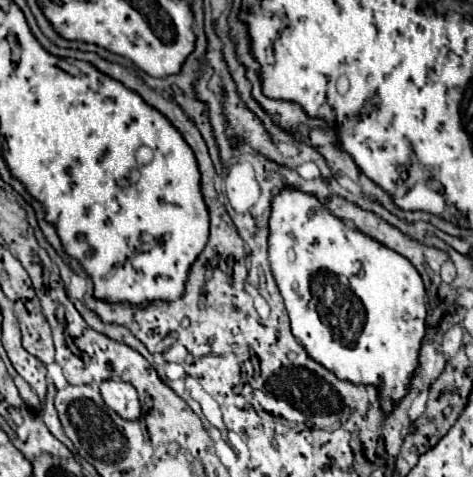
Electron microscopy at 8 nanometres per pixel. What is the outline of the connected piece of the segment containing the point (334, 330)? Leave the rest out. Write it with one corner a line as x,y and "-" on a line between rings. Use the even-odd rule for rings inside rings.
283,186
271,198
269,264
271,264
273,278
275,278
275,282
277,282
279,290
281,290
281,296
285,300
287,314
291,318
293,336
305,346
305,350
309,352
309,356
313,360
317,360
319,364
323,364
325,368
335,372
341,380
349,380
349,382
355,382
355,384
375,384
375,386
379,386
383,402
397,402
397,400
401,400
409,392
409,382
411,382
411,376
413,376
413,372
417,368
417,356
419,356
419,348
421,348
421,338
425,334
427,294
425,294
423,280
421,280
417,268
405,256
399,256
395,250
379,244
377,240
371,240
371,236
363,236
363,232
359,232
353,224
347,224
347,222
339,220
337,216
333,216
331,212
327,212
325,204
317,196
313,196
309,192
301,192
295,186

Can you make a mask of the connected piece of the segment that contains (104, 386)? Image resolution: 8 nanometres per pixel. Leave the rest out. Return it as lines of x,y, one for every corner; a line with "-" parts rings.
105,380
101,382
101,396
105,404
115,410
125,420
139,420
141,404
137,398
137,390
121,380

